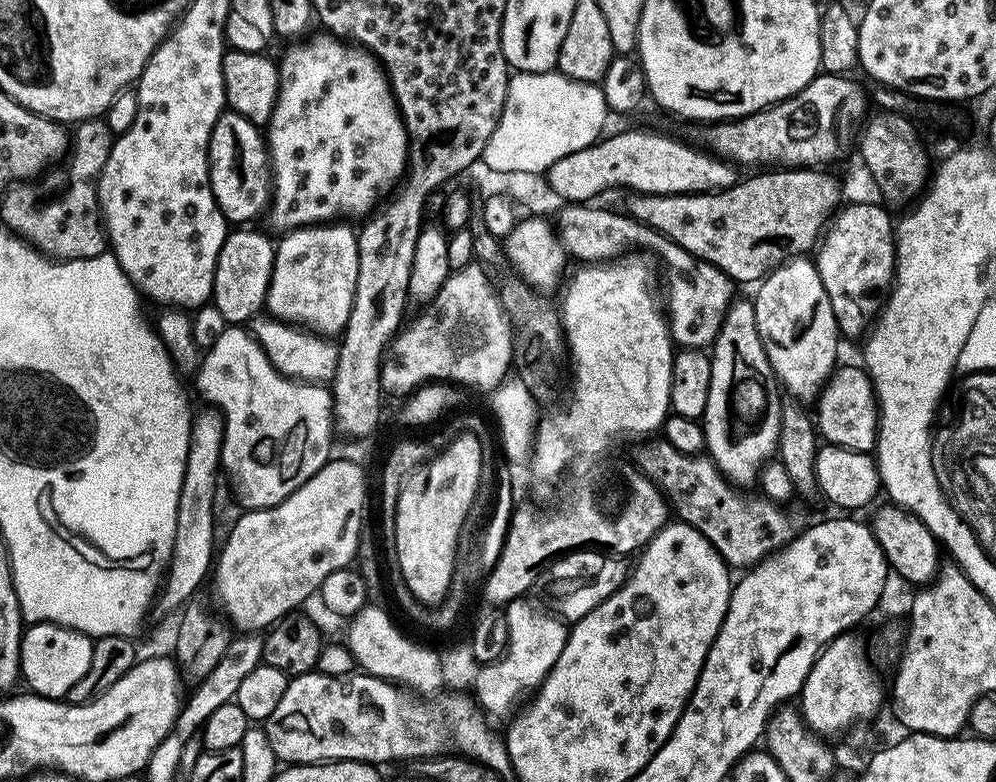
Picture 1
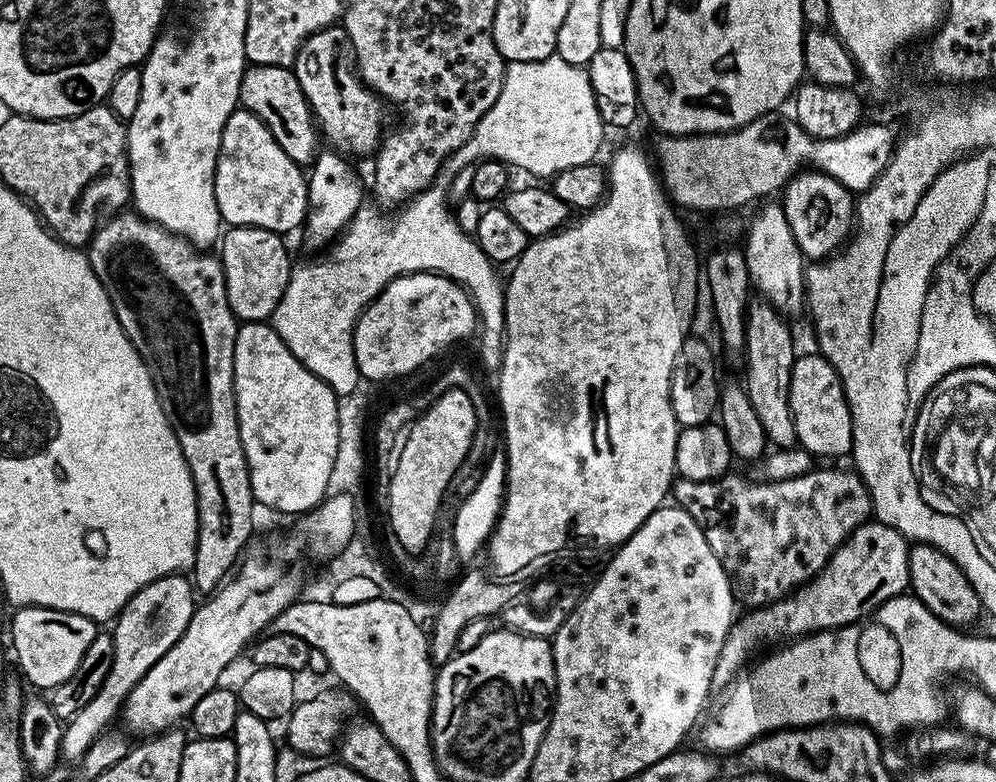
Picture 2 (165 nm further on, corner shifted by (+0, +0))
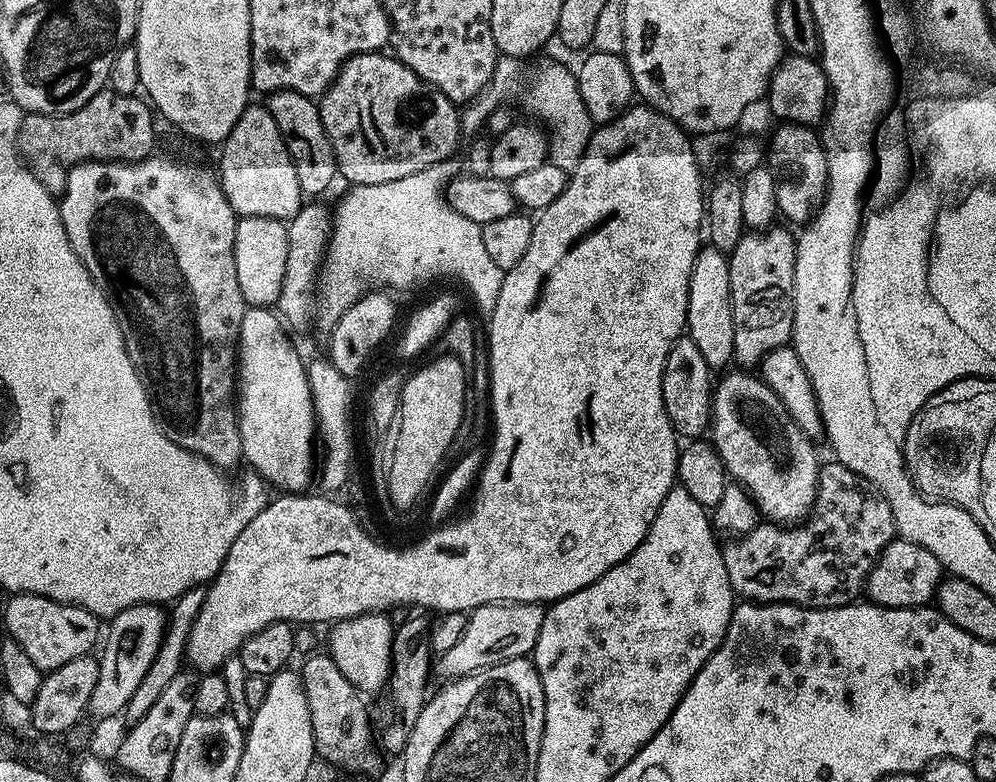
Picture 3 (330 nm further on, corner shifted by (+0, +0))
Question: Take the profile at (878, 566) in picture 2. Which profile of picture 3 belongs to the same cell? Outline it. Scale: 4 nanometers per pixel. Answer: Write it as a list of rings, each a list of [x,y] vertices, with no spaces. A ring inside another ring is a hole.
[[[893,538],[868,575],[866,596],[883,608],[918,608],[933,603],[942,579],[942,566],[930,550],[903,538]]]

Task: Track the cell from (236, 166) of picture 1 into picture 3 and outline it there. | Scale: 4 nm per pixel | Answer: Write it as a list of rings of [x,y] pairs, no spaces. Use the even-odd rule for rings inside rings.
[[[249,103],[244,113],[238,118],[234,130],[230,130],[230,134],[224,139],[222,151],[224,153],[220,156],[220,172],[218,171],[220,188],[226,194],[237,217],[261,216],[285,222],[296,217],[298,210],[302,207],[298,174],[294,174],[294,162],[286,150],[282,134],[263,103]]]

